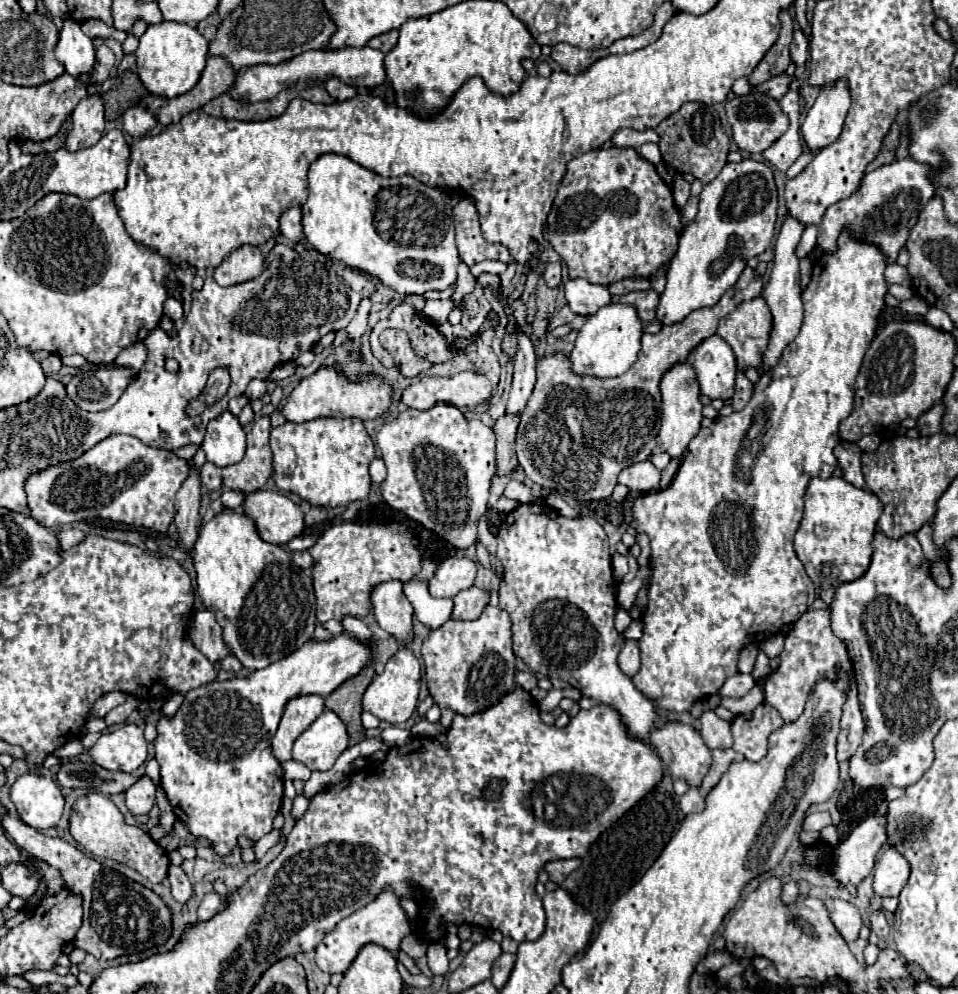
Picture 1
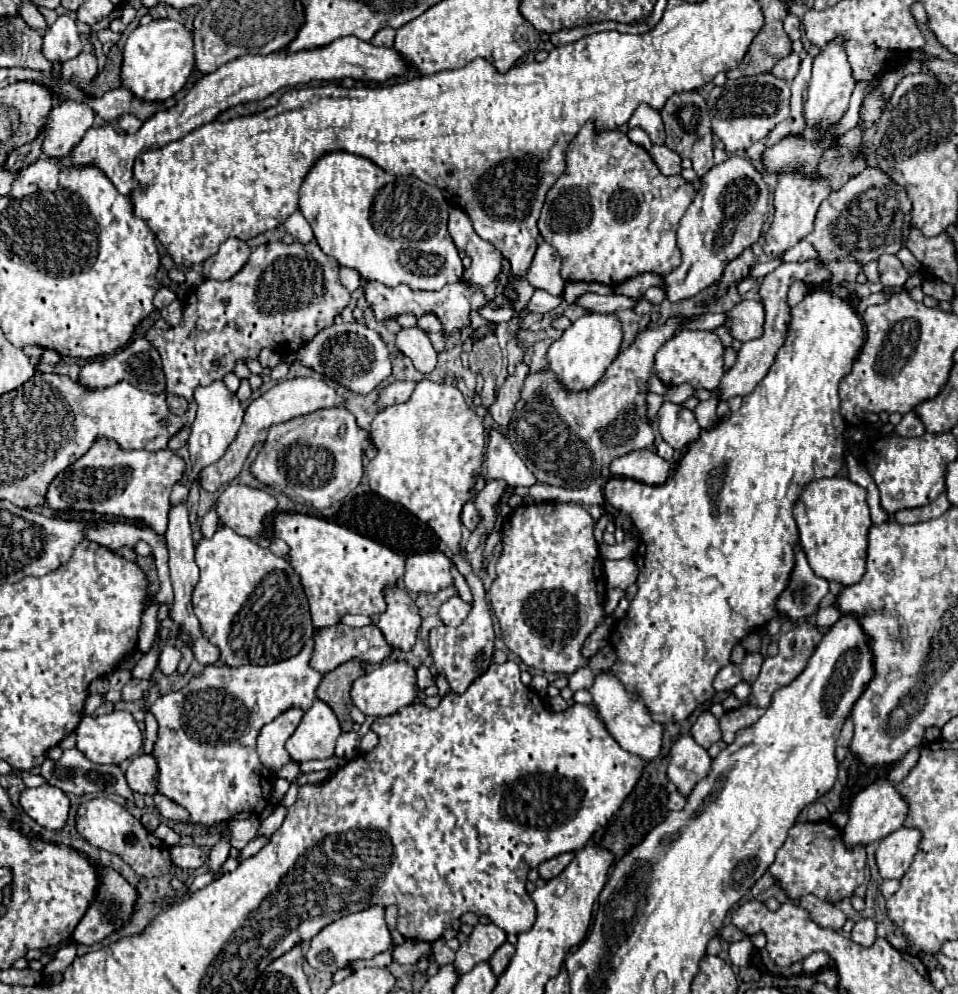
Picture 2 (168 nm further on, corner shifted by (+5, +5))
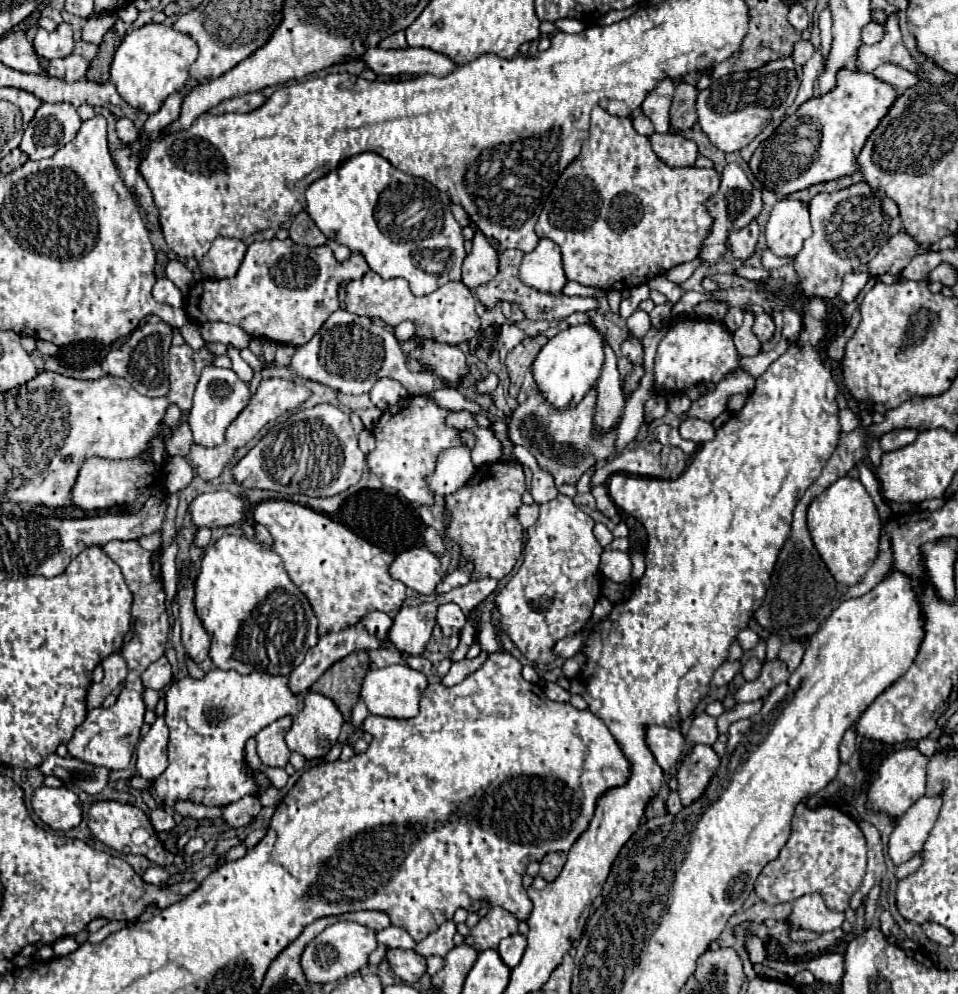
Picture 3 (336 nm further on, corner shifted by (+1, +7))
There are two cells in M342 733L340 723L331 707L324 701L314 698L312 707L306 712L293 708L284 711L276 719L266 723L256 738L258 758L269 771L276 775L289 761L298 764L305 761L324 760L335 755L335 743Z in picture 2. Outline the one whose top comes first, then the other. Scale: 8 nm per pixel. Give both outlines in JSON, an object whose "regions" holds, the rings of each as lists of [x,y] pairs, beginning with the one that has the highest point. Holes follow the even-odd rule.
{"regions":[[[[314,698],[296,731],[285,744],[291,760],[298,764],[305,761],[324,760],[335,755],[335,743],[342,733],[340,723],[331,707]]],[[[293,708],[284,711],[260,729],[256,738],[258,758],[275,775],[281,772],[284,766],[291,761],[285,744],[292,733],[296,731],[302,716],[304,716],[302,709]]]]}

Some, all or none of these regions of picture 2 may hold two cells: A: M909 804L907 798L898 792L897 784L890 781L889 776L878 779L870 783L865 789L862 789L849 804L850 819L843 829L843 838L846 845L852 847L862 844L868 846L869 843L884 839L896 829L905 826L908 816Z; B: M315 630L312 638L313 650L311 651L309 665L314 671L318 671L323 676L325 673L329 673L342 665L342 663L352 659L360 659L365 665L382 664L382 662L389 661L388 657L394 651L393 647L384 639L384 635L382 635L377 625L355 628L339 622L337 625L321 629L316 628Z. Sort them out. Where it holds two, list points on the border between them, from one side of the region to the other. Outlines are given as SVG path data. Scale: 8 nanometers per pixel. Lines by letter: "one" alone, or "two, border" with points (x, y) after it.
A: one
B: one

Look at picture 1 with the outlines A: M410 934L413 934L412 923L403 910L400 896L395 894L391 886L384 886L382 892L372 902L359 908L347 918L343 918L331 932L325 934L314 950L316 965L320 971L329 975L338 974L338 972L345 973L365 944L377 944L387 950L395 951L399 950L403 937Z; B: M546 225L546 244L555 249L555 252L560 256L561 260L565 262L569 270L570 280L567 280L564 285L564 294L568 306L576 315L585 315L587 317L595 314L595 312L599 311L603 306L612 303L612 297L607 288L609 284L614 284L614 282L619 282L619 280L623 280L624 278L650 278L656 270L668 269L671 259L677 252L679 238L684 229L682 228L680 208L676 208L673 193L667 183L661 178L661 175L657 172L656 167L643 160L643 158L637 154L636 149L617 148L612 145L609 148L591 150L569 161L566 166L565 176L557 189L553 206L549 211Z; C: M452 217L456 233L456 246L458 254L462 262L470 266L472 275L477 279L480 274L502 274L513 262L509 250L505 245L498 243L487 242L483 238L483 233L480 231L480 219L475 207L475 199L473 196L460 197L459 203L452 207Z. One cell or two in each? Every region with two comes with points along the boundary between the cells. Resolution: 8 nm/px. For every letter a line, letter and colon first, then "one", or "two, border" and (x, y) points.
A: one
B: two, border (570, 279), (583, 277), (593, 283), (601, 283), (606, 286)
C: two, border (507, 265), (498, 259), (484, 259), (470, 267)

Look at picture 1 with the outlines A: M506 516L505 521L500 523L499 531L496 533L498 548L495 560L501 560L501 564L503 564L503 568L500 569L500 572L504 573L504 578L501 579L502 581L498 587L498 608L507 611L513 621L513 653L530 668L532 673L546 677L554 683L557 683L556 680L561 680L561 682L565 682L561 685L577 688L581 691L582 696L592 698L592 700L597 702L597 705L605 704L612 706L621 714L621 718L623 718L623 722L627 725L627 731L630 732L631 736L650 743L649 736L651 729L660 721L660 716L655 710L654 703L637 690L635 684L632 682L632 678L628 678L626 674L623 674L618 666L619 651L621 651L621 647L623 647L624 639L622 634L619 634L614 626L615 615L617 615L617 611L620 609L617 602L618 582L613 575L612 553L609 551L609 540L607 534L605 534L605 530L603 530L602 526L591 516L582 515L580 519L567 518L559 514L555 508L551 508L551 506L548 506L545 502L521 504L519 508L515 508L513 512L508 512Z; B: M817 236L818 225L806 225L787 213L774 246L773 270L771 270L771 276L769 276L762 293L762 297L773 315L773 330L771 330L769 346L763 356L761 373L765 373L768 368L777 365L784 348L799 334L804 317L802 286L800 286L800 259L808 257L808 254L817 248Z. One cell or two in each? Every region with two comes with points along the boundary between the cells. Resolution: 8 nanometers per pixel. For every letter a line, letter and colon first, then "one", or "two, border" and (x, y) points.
A: one
B: two, border (807, 225), (796, 245), (795, 252), (800, 258)

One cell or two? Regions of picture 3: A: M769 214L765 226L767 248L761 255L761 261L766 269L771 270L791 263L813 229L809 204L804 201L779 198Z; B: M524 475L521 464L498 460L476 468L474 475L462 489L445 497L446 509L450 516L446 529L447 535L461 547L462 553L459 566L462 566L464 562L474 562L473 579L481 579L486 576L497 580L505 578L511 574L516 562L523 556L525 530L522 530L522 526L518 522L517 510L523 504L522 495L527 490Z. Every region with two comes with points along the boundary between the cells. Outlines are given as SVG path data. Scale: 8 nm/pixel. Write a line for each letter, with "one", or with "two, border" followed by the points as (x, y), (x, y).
A: two, border (767, 248), (779, 256), (790, 259)
B: one

